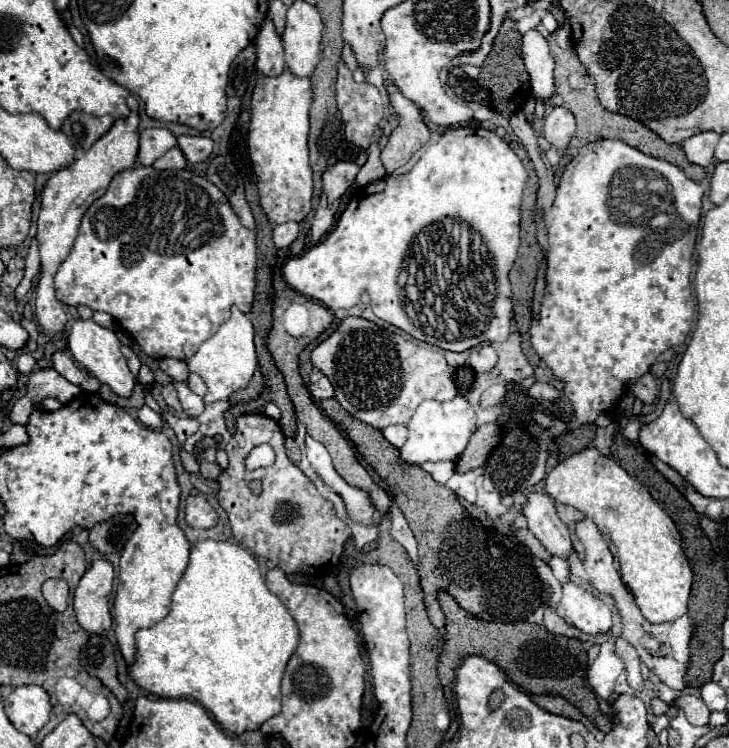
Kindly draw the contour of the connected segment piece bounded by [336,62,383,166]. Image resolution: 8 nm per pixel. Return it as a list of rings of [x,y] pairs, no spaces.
[[[339,62],[337,68],[337,108],[341,118],[343,118],[343,124],[345,124],[345,138],[363,150],[363,152],[359,154],[359,158],[357,158],[357,164],[363,166],[365,160],[367,160],[367,148],[369,148],[371,136],[373,136],[373,132],[375,132],[379,120],[383,118],[383,98],[381,98],[379,90],[377,90],[373,84],[369,84],[369,82],[361,82],[361,84],[357,84],[357,82],[353,80],[353,76],[351,76],[351,70],[349,70],[343,62]]]

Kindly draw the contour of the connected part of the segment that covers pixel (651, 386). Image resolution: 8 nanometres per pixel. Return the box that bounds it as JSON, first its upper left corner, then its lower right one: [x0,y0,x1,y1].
[629,372,659,404]

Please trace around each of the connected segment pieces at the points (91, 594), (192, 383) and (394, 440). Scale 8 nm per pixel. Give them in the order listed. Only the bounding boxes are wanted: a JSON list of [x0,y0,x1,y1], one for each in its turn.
[[73,560,115,634],[188,373,207,397],[383,424,407,448]]

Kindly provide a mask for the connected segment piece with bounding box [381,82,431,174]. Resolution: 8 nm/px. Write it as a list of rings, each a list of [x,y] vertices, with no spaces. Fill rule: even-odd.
[[[385,82],[385,90],[389,92],[389,100],[399,122],[399,126],[389,134],[387,146],[381,150],[381,160],[387,174],[391,174],[395,168],[403,166],[425,142],[429,142],[431,132],[423,122],[423,110],[407,100],[393,82]]]

